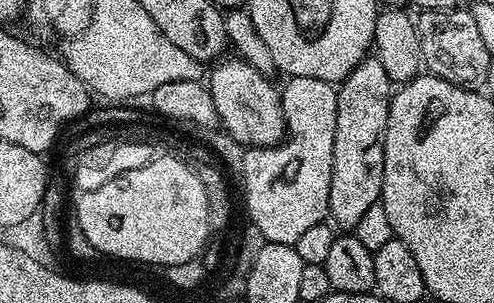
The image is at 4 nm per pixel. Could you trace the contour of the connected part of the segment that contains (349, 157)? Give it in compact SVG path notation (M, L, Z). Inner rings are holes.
M375 57L365 58L337 87L335 145L328 207L332 222L342 230L354 230L371 205L380 202L390 98L389 78Z

